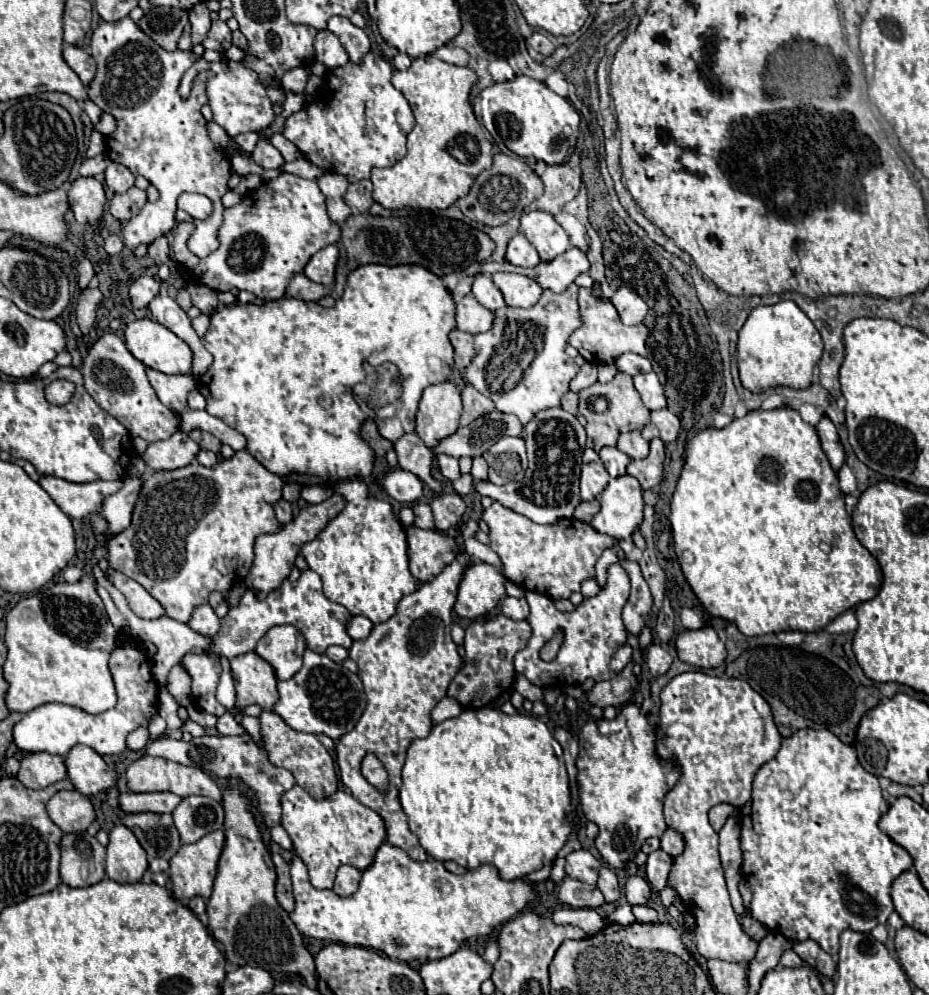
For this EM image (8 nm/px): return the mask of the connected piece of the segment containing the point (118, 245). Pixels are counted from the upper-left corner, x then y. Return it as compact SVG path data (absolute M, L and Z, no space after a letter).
M107 236L107 238L105 238L105 252L107 252L109 256L119 254L121 248L123 248L123 240L121 240L119 236Z

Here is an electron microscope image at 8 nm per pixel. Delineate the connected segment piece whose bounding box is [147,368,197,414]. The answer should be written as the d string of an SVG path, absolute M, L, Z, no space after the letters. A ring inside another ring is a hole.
M147 370L149 382L153 390L157 392L159 400L171 408L173 412L181 414L187 408L187 394L197 386L197 380L191 374L179 374L179 376L169 376L157 370Z

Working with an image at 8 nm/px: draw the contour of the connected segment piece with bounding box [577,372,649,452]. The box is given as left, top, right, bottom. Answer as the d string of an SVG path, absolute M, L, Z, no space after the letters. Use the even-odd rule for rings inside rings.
M617 372L615 378L607 384L593 384L585 390L579 392L579 412L577 412L577 420L581 422L581 426L587 432L587 446L593 448L595 452L599 452L603 446L615 446L617 444L617 436L621 432L631 432L631 430L643 430L643 426L649 422L649 410L643 406L635 386L633 386L633 378L629 374ZM591 396L603 396L607 398L607 410L597 414L589 408L589 398Z

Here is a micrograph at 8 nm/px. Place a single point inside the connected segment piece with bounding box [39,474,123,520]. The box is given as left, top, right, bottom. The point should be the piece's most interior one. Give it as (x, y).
(77, 500)

